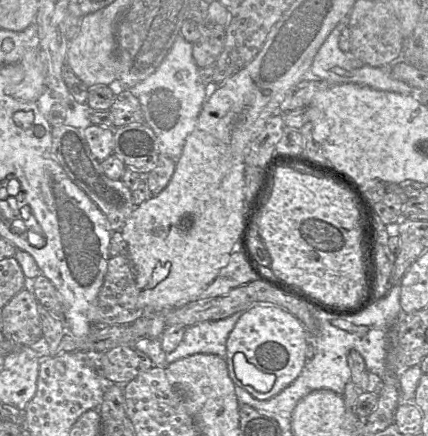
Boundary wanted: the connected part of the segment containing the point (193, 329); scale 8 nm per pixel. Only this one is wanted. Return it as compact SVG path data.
M237 312L222 320L205 321L187 327L178 347L166 355L167 364L199 353L226 358L228 336L241 314Z

